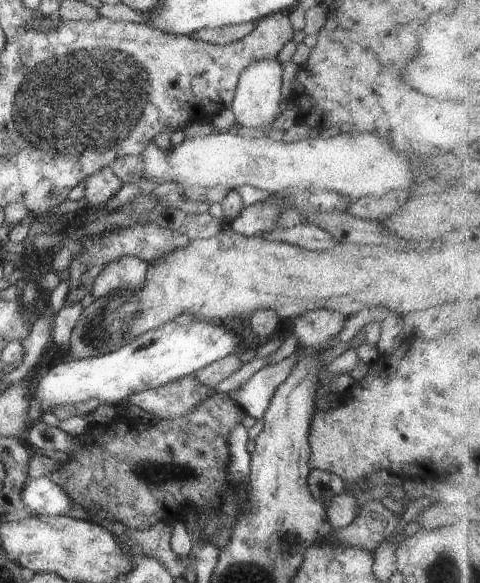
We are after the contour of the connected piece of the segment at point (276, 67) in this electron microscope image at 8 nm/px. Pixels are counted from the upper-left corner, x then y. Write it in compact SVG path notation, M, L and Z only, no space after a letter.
M257 59L248 67L245 67L238 76L236 93L231 110L234 112L237 122L247 128L264 128L276 122L275 116L279 114L283 86L284 65L278 59Z

